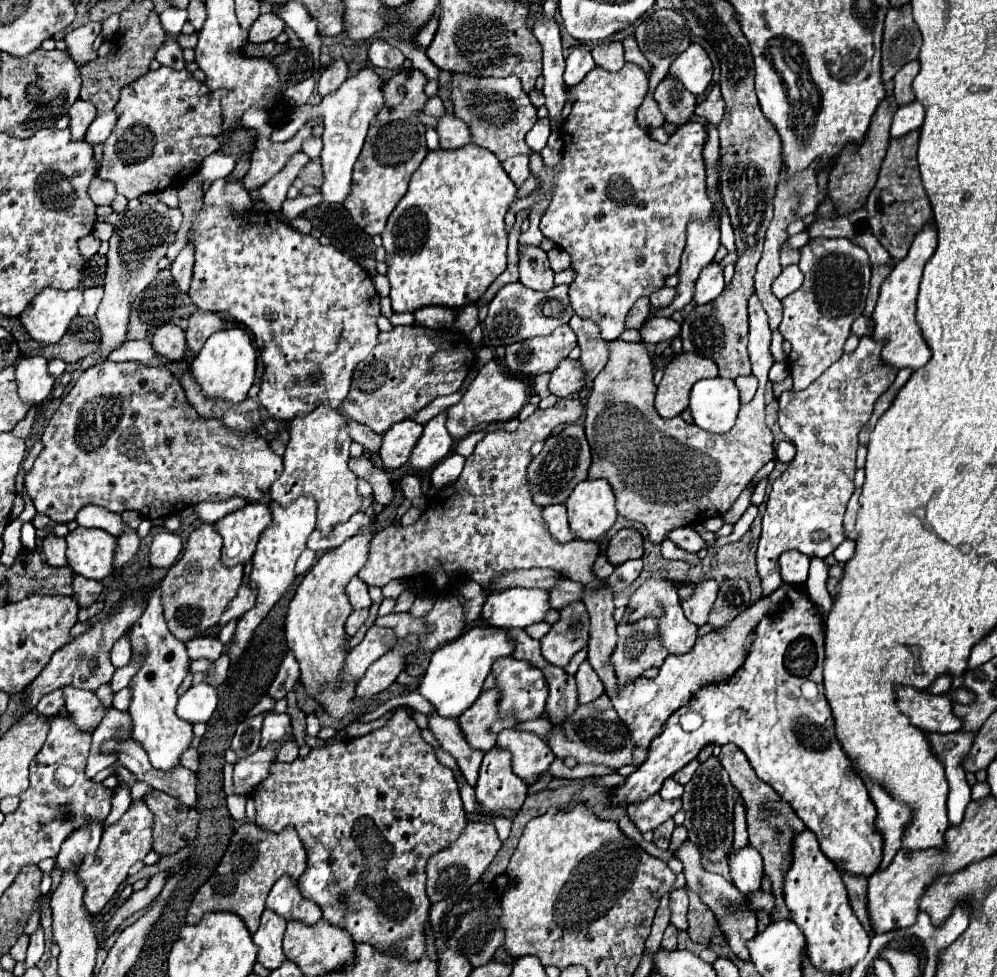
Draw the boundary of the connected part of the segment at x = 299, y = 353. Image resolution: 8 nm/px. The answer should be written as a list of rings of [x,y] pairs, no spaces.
[[[201,207],[191,225],[189,239],[197,241],[189,297],[199,309],[229,313],[235,321],[253,331],[265,363],[259,403],[267,413],[273,419],[291,421],[293,417],[311,413],[319,403],[329,403],[331,409],[345,417],[347,433],[353,441],[361,443],[367,451],[379,451],[381,437],[369,427],[353,423],[341,409],[357,363],[379,343],[379,293],[369,273],[333,245],[321,245],[311,235],[299,235],[287,223],[277,221],[273,213],[249,211],[235,217],[223,207]]]

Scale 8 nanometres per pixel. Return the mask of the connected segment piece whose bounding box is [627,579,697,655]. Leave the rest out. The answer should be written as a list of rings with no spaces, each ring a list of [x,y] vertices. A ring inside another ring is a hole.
[[[647,579],[631,597],[627,607],[631,607],[629,613],[629,623],[639,621],[643,617],[653,617],[657,621],[657,637],[659,643],[663,645],[663,649],[667,649],[673,655],[683,655],[687,651],[693,649],[695,639],[697,639],[697,625],[689,623],[687,617],[683,615],[683,609],[679,605],[679,595],[677,595],[677,587],[673,581],[669,579]]]

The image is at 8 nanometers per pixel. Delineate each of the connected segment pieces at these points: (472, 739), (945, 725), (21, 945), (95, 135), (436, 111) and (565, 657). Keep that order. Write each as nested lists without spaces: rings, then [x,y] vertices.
[[[489,689],[479,695],[479,699],[457,719],[467,743],[477,751],[491,751],[495,747],[495,737],[501,729],[513,727],[513,719],[501,719],[497,715],[499,689]]]
[[[895,685],[897,707],[911,723],[925,731],[953,733],[961,729],[961,719],[951,711],[951,699],[947,695],[931,695],[907,685]]]
[[[21,935],[21,937],[17,939],[17,943],[13,945],[13,949],[9,951],[9,953],[11,953],[11,957],[13,957],[15,961],[23,961],[23,959],[25,959],[27,945],[29,945],[29,937],[27,937],[27,935]]]
[[[107,111],[107,113],[101,113],[95,117],[95,121],[91,123],[87,135],[85,135],[85,141],[87,143],[105,143],[105,139],[109,137],[113,125],[117,121],[117,113],[115,111]]]
[[[435,95],[435,97],[429,97],[427,103],[425,103],[425,107],[423,107],[423,113],[425,113],[425,115],[433,115],[433,117],[443,115],[443,111],[445,111],[443,101],[441,101],[437,95]]]
[[[575,601],[559,611],[559,621],[553,623],[549,633],[541,639],[541,653],[551,665],[565,667],[587,641],[589,613],[583,601]]]

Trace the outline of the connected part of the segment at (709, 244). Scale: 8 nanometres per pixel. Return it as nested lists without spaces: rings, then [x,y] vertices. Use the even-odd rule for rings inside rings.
[[[713,217],[707,223],[697,223],[697,221],[689,223],[687,245],[685,245],[685,251],[681,257],[681,267],[677,271],[679,283],[675,287],[675,291],[677,291],[675,299],[667,307],[651,309],[649,319],[653,319],[655,315],[671,317],[675,311],[679,311],[687,303],[691,303],[695,279],[713,261],[717,249],[719,249],[719,227],[713,223]]]

